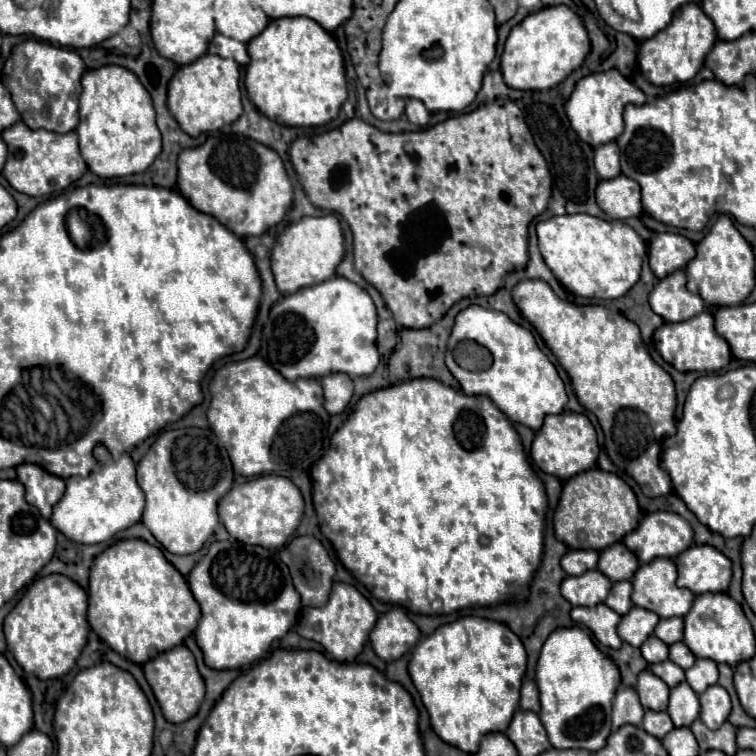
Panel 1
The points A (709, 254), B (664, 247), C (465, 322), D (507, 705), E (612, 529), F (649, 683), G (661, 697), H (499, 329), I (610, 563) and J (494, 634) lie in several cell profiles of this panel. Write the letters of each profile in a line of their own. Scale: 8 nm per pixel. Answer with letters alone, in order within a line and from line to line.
A
B
C H
D J
E
F G
I

